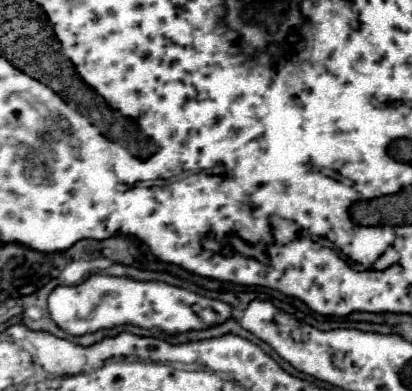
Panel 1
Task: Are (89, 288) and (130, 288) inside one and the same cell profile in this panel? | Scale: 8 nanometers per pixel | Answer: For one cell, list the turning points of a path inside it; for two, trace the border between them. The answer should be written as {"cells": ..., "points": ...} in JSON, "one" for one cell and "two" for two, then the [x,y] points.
{"cells":"one","points":[[107,285]]}

